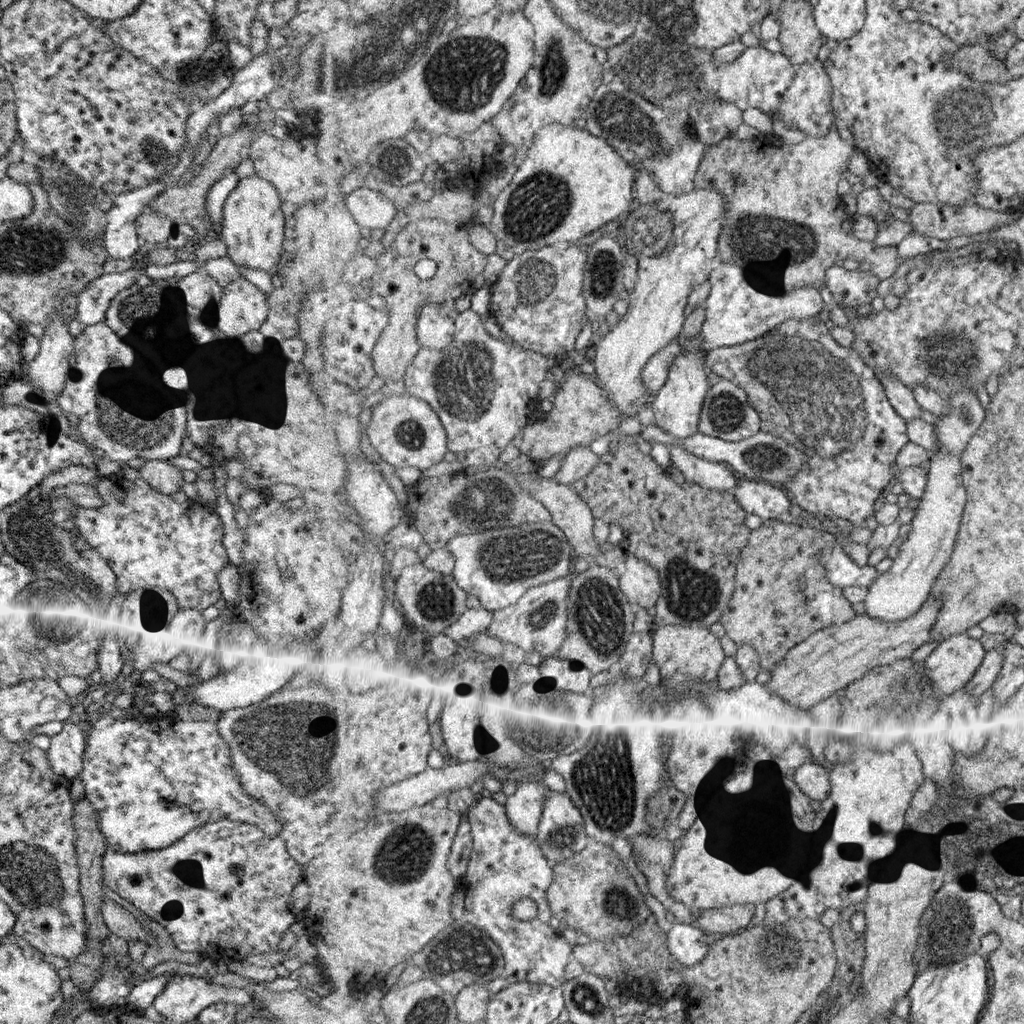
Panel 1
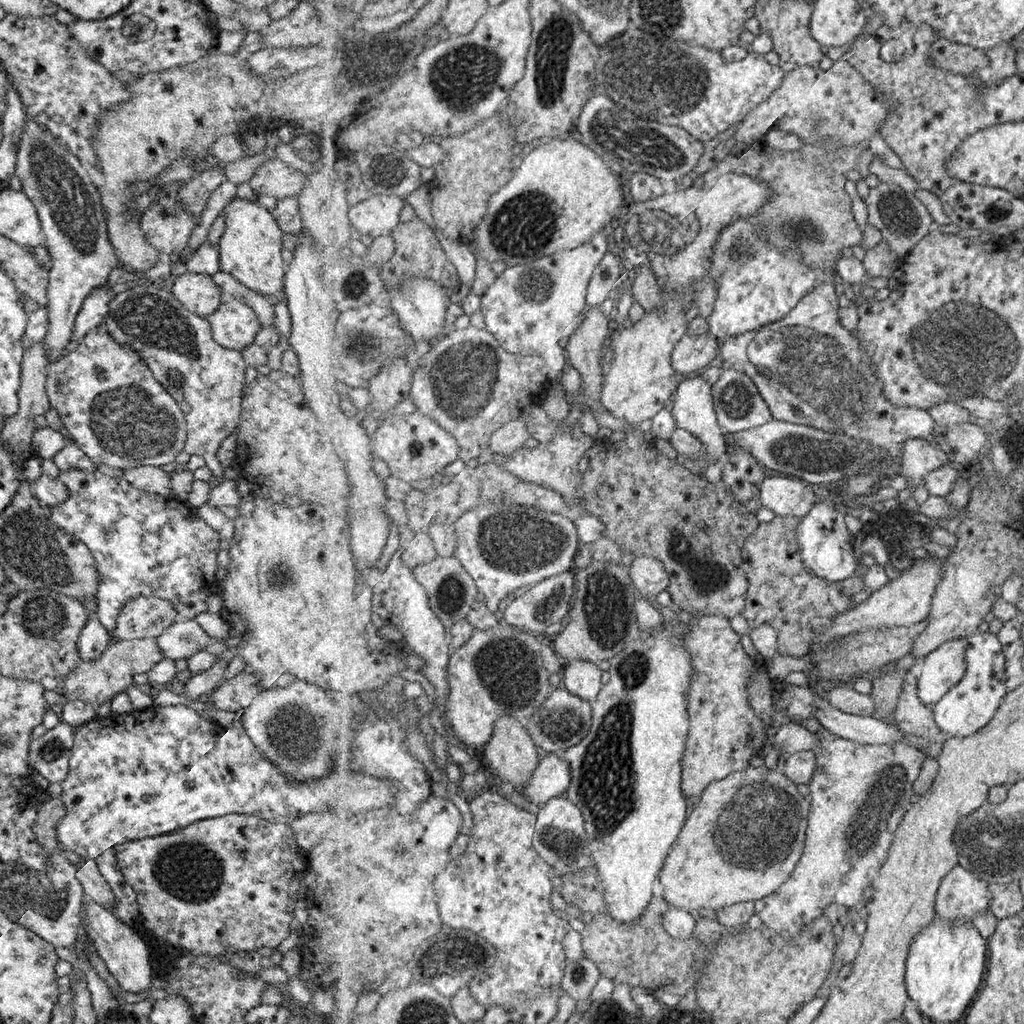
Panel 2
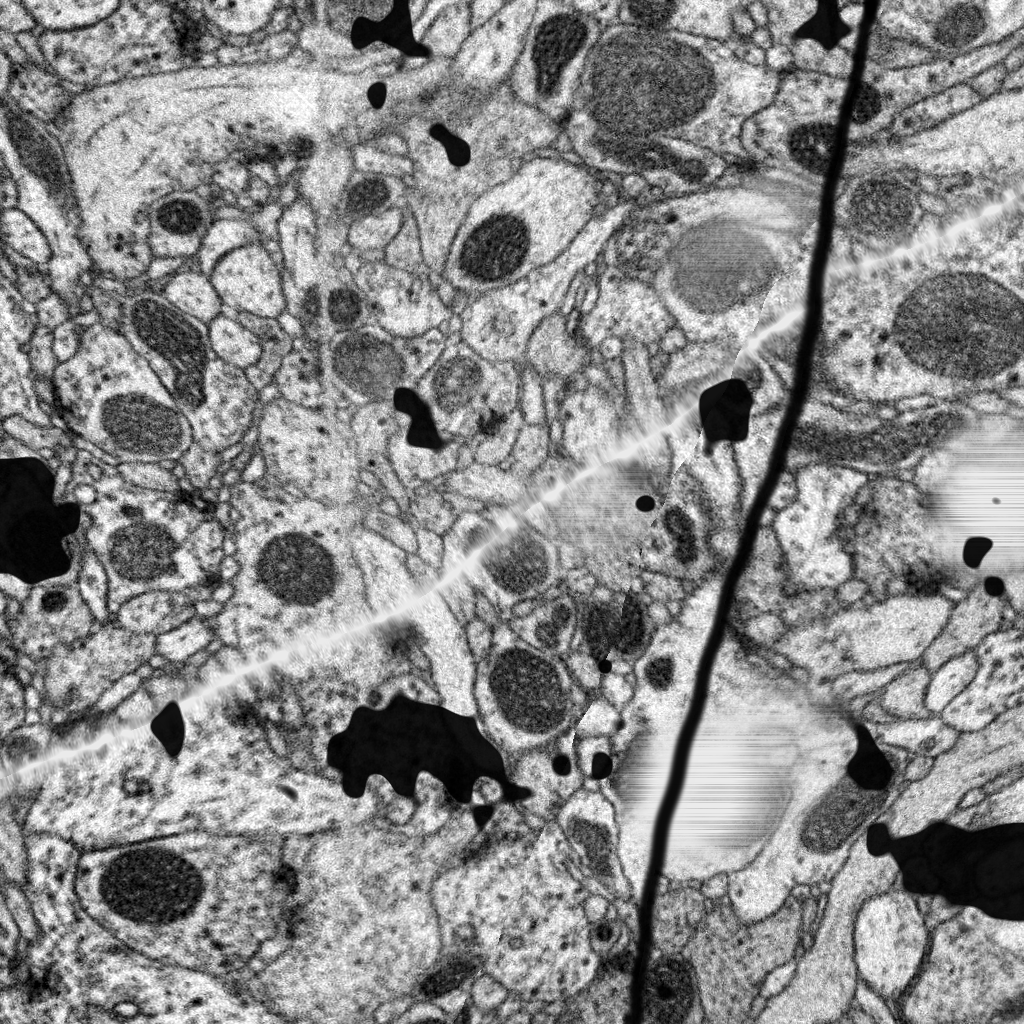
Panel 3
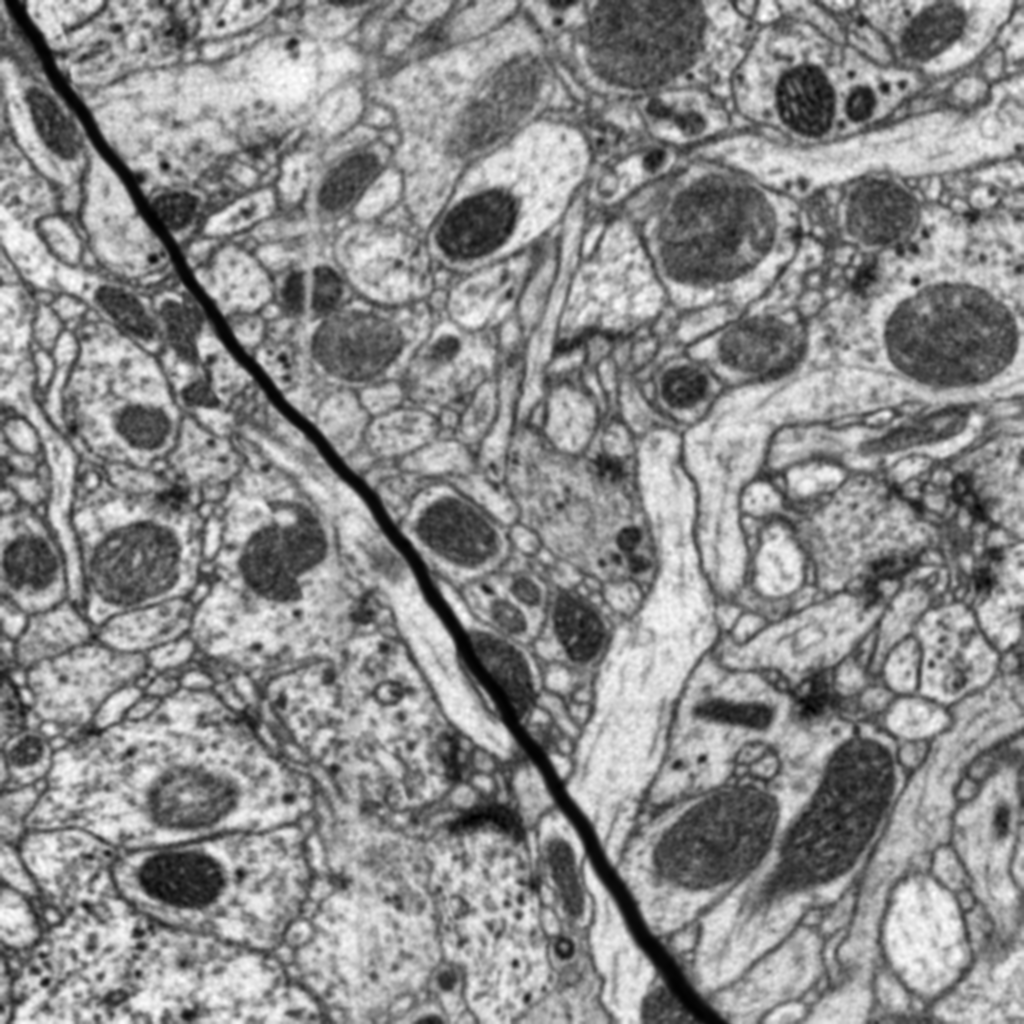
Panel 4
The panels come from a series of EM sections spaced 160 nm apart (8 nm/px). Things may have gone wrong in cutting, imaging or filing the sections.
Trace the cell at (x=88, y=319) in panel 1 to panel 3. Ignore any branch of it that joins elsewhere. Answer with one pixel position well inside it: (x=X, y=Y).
(x=65, y=338)

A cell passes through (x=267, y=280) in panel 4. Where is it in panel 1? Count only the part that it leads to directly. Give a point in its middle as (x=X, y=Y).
(x=252, y=227)

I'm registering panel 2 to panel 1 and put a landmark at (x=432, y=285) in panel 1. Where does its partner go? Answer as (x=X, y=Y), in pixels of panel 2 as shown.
(x=430, y=294)

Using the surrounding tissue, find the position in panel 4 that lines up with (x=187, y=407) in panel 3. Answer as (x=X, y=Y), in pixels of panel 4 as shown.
(x=194, y=403)

